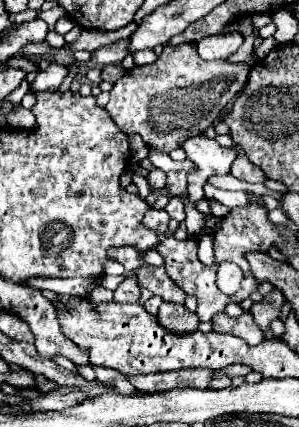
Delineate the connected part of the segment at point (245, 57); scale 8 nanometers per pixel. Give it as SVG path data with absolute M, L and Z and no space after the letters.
M254 34L252 36L246 36L242 46L232 54L228 56L228 62L250 62L252 64L252 44L254 44Z

